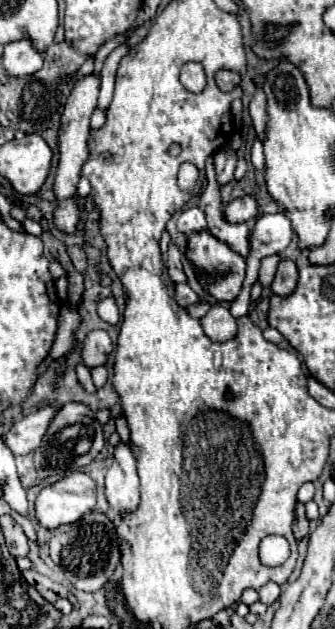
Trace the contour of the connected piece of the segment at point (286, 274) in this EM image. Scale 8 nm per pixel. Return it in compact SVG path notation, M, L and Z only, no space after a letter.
M282 260L272 282L272 292L278 296L290 296L298 282L298 268L292 260Z

